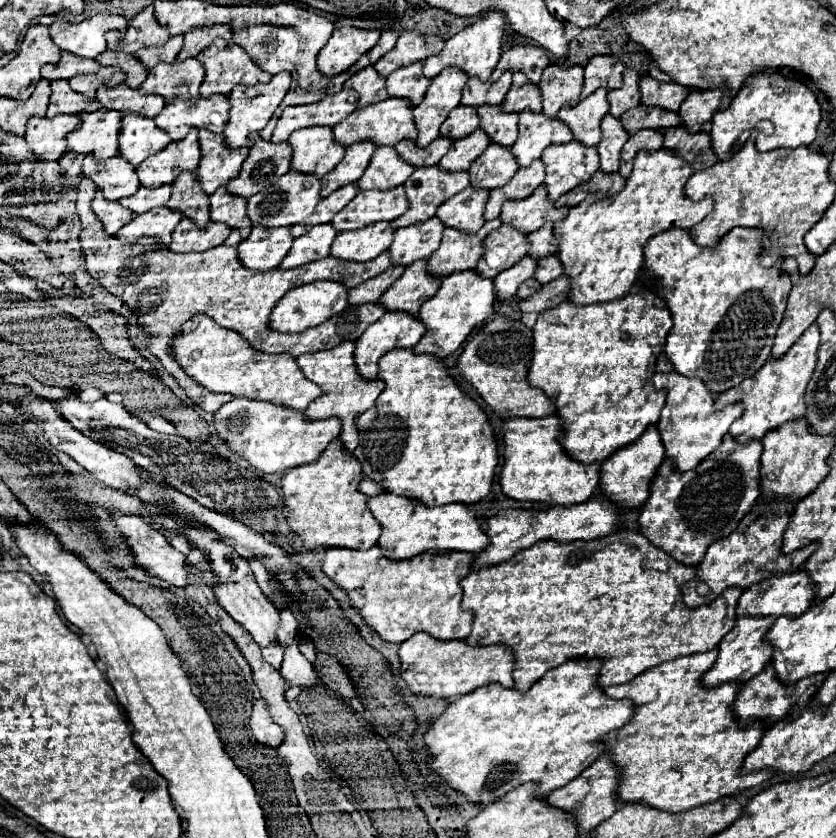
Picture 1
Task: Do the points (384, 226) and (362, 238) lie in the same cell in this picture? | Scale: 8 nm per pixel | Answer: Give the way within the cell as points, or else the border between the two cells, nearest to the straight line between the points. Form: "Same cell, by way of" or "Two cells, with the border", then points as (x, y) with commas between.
Same cell, by way of (375, 231), (371, 242)

